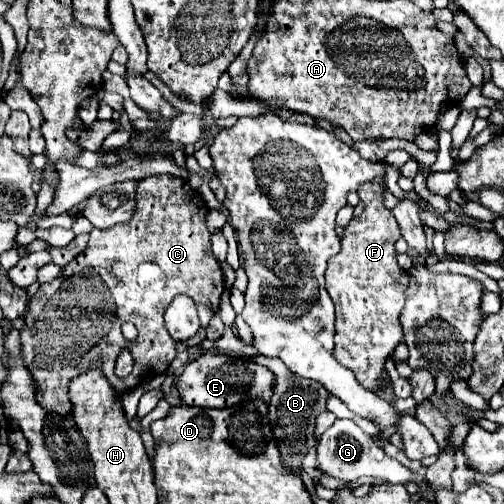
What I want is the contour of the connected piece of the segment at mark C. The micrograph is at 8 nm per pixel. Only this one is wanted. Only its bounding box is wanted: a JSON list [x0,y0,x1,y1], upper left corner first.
[21,176,225,416]

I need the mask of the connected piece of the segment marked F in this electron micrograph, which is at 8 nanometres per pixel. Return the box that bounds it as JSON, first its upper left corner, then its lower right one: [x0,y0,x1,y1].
[325,181,409,392]

